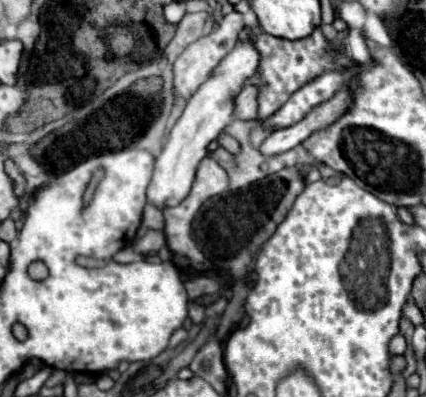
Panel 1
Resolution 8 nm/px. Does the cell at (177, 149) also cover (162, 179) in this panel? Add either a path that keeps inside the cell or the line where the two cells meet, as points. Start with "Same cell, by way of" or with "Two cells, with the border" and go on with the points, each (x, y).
Same cell, by way of (169, 164)

